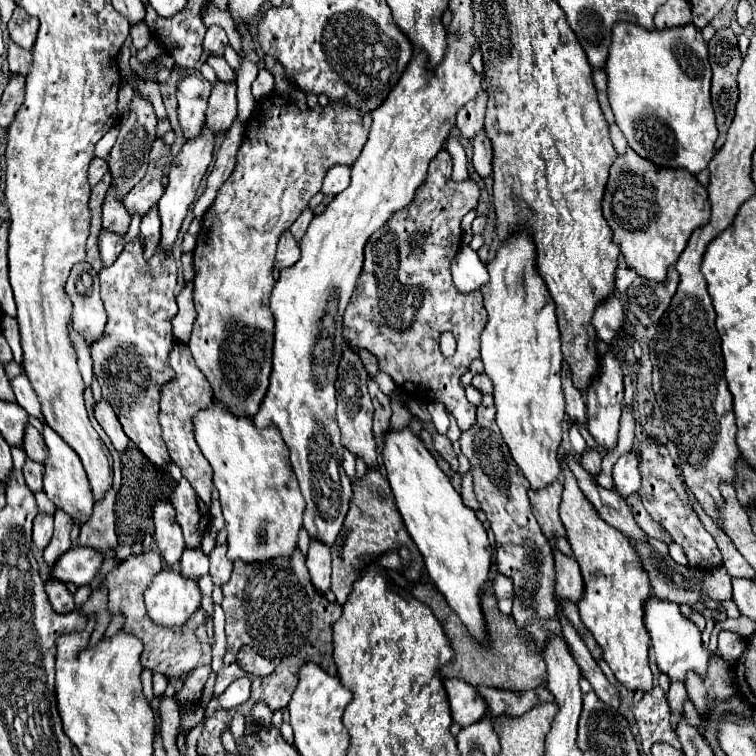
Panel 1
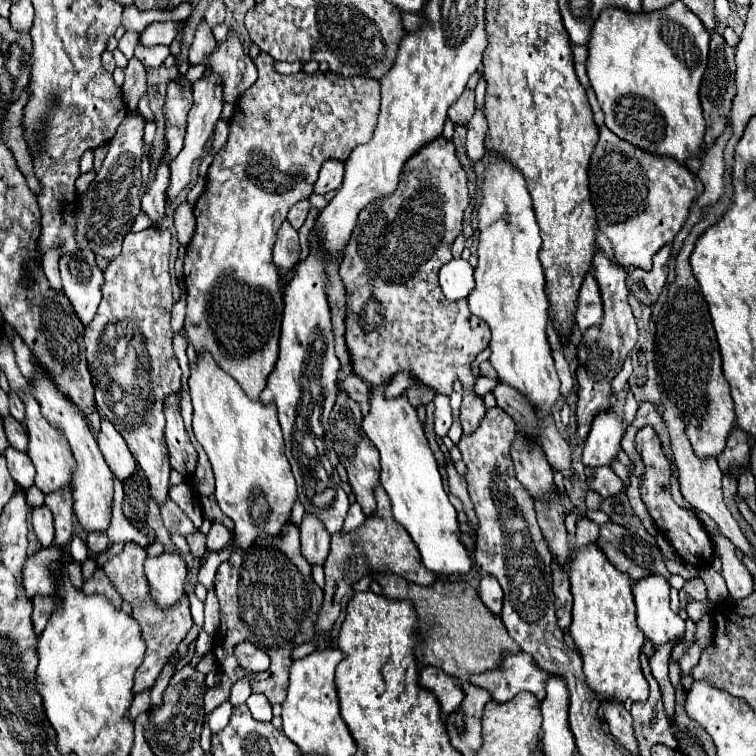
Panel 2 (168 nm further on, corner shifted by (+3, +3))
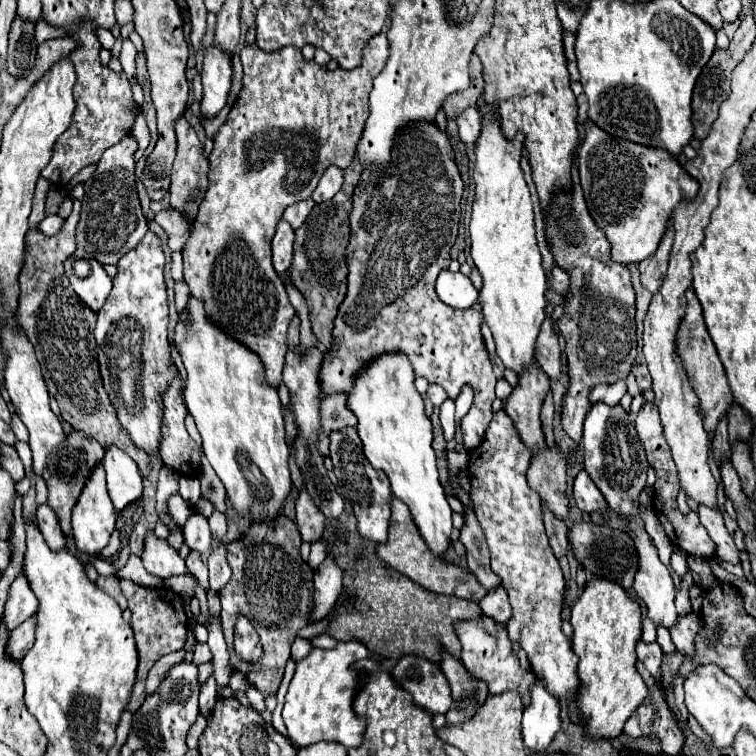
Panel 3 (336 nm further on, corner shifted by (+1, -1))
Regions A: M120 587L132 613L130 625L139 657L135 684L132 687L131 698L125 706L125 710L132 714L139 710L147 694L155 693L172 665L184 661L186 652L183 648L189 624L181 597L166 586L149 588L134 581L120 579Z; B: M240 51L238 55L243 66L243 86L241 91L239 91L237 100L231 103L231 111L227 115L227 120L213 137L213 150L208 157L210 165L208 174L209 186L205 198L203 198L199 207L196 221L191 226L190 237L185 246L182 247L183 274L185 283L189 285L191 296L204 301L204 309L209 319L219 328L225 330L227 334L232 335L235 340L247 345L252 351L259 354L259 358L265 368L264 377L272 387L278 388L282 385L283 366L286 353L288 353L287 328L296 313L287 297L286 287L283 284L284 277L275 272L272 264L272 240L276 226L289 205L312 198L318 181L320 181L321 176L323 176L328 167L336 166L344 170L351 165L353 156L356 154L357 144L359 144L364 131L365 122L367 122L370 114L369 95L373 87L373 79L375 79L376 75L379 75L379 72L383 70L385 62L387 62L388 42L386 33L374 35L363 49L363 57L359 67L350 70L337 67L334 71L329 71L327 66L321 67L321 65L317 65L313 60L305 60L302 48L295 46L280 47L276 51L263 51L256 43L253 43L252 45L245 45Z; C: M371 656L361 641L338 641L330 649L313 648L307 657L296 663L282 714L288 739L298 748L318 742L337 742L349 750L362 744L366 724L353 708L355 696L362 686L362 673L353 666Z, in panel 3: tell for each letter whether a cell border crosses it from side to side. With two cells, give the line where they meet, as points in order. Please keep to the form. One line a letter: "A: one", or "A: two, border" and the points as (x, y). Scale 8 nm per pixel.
A: two, border (182, 650), (163, 654), (150, 667), (145, 680), (145, 690), (148, 693)
B: one
C: one

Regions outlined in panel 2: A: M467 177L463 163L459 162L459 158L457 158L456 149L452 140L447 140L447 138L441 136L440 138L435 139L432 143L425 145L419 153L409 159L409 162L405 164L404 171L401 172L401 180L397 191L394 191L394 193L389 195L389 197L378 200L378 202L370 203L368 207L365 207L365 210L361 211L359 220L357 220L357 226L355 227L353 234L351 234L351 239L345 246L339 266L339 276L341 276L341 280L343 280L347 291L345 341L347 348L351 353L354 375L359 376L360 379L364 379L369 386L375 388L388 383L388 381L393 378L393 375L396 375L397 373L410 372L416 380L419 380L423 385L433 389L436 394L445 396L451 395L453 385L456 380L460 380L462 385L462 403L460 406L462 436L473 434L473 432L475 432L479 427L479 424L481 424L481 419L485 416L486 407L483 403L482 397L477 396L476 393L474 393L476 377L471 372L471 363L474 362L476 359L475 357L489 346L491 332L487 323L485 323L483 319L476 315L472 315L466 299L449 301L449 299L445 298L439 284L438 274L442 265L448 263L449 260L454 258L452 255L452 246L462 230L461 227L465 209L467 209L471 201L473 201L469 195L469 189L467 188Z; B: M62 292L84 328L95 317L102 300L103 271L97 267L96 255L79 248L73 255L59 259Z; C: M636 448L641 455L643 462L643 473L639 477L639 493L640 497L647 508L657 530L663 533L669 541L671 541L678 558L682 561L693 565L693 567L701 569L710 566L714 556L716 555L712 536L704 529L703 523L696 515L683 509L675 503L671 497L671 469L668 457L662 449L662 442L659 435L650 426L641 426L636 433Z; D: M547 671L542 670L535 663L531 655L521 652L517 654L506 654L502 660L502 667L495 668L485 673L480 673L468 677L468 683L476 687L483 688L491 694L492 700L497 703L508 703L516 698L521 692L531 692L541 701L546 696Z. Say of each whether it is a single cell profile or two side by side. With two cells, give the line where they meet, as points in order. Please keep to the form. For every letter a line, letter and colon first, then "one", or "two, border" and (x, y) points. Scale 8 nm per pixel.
A: one
B: one
C: one
D: one

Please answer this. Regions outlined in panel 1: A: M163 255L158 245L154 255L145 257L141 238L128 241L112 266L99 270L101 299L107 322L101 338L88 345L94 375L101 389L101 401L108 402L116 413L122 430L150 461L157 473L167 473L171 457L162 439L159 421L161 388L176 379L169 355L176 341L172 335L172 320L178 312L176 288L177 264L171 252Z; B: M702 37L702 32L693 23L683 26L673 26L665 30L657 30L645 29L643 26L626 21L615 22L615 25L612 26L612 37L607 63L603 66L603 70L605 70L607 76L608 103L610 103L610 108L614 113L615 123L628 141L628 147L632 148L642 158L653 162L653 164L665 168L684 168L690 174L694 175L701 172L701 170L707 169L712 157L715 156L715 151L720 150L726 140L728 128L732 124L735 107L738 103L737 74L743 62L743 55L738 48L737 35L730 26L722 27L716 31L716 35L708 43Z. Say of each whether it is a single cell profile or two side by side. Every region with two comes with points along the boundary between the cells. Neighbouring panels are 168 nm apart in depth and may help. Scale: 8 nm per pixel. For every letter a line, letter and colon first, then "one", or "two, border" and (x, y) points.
A: one
B: two, border (708, 43), (711, 71), (710, 101), (717, 130), (715, 150)

